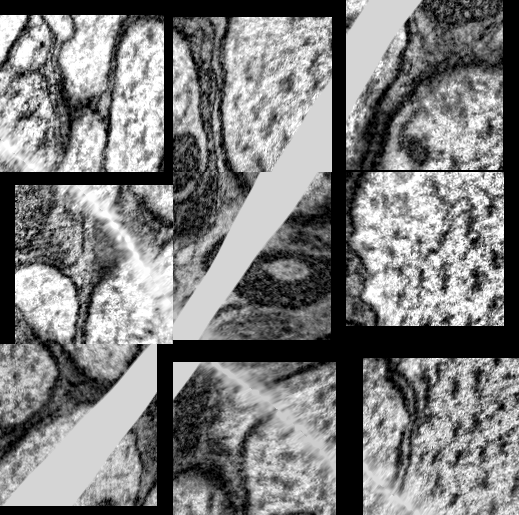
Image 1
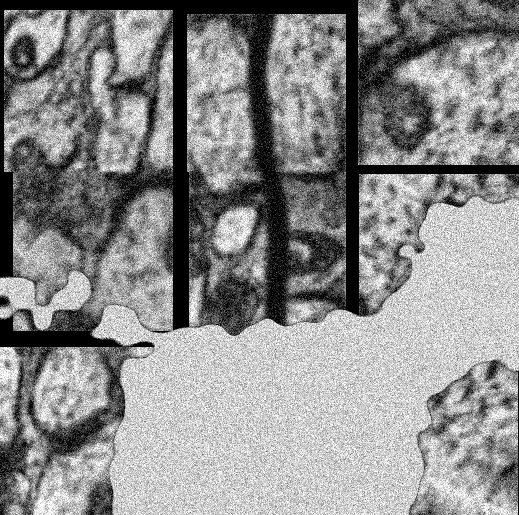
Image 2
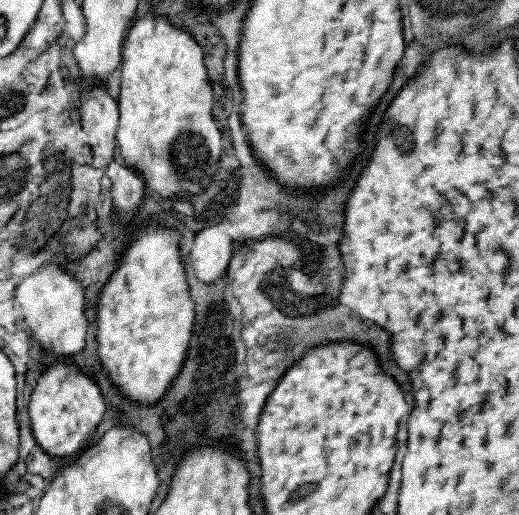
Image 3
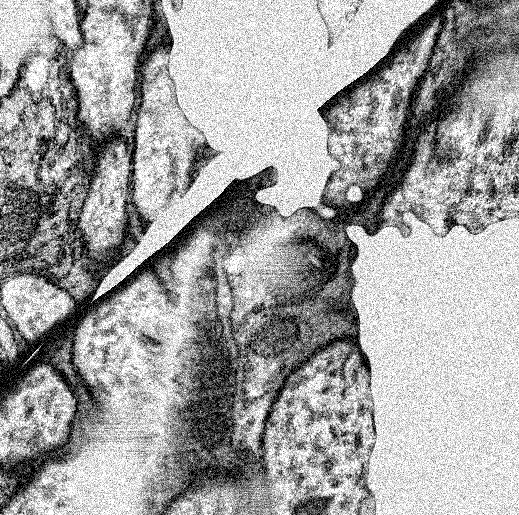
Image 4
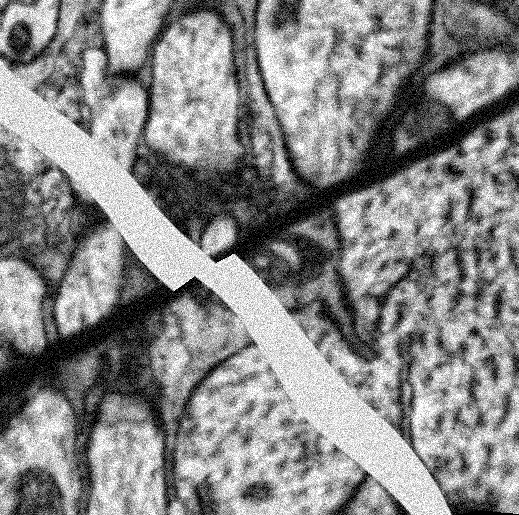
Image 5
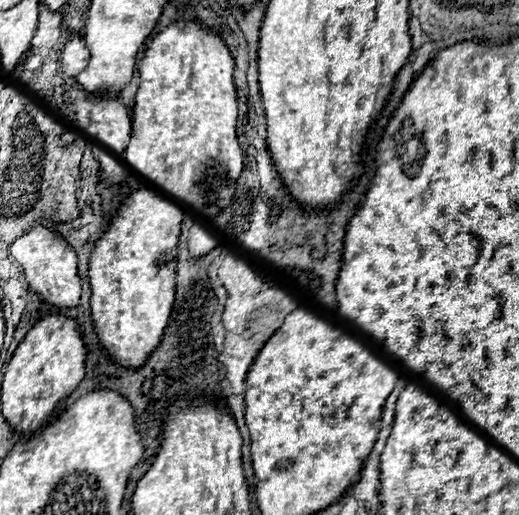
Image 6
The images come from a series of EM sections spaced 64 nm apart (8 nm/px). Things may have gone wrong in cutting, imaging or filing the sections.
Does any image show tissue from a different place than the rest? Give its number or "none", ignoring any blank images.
none

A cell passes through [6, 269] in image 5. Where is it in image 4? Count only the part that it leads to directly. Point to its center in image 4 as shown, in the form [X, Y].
[44, 314]

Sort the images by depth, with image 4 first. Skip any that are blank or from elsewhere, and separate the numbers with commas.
4, 1, 3, 6, 2, 5

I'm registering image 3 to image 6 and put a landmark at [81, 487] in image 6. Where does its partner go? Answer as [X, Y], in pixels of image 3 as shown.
[113, 510]

